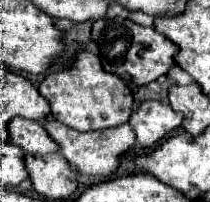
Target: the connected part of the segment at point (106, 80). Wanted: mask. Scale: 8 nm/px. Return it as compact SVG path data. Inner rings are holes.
M79 49L75 53L71 67L47 75L41 81L39 91L51 105L51 117L77 131L95 131L121 125L127 123L131 115L131 89L121 77L105 71L99 57L95 53L89 53L87 49Z

